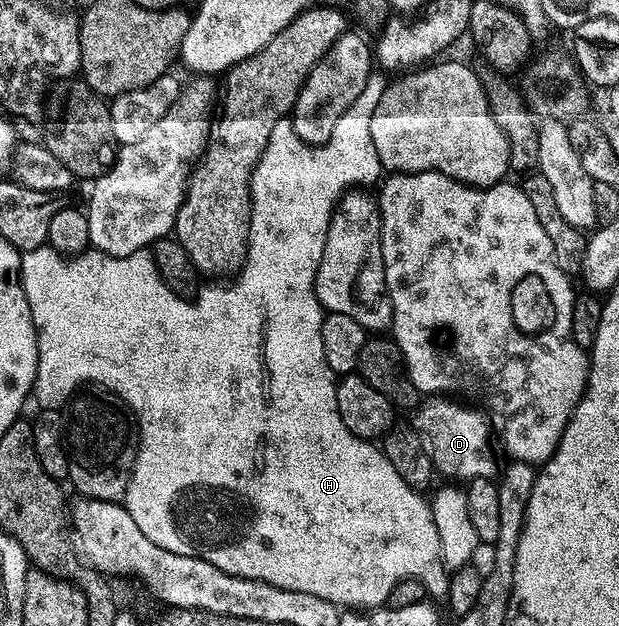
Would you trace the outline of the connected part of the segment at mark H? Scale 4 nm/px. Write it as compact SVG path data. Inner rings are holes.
M372 72L363 94L347 108L341 119L337 119L333 135L323 145L306 145L291 128L290 120L279 121L277 127L273 127L273 135L269 135L269 143L251 177L251 234L247 257L243 260L243 268L228 280L231 281L228 285L204 284L193 299L177 293L172 297L163 297L163 289L155 289L155 285L151 285L149 297L139 297L139 279L143 272L137 263L99 265L98 251L64 255L46 243L26 250L19 262L19 280L23 282L25 299L35 324L39 352L34 400L39 400L40 406L51 407L56 404L54 401L66 402L74 398L80 392L79 385L91 385L87 387L98 387L125 399L134 412L136 422L141 423L139 450L125 498L129 515L133 515L133 523L137 523L137 527L141 527L141 531L145 531L153 543L165 547L165 551L200 557L205 559L205 563L213 563L213 567L221 567L221 571L229 575L264 581L285 591L305 591L305 595L317 595L317 599L329 599L348 607L382 606L389 586L396 586L405 579L419 580L432 598L443 599L447 596L449 580L449 570L443 565L441 541L430 504L426 500L423 502L422 492L412 489L405 479L401 479L401 475L397 475L397 467L389 463L375 441L353 435L353 431L345 427L345 419L341 419L341 411L337 411L337 374L325 361L325 343L321 343L325 310L315 294L315 276L325 251L331 216L335 214L335 207L344 193L371 187L367 186L371 184L374 186L385 173L379 162L377 147L373 147L371 130L371 116L385 88L382 76L382 72Z

